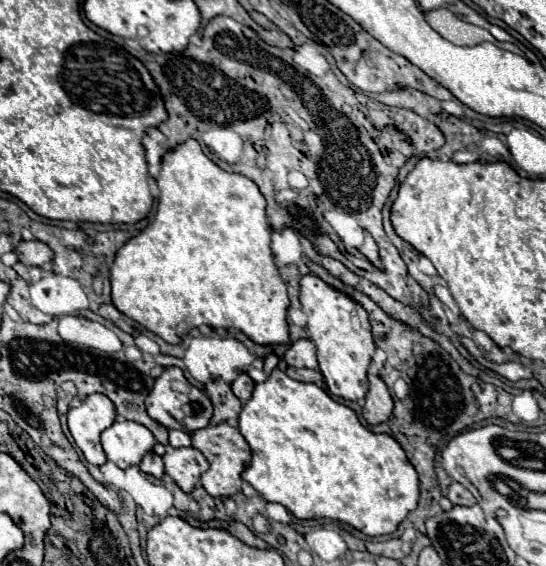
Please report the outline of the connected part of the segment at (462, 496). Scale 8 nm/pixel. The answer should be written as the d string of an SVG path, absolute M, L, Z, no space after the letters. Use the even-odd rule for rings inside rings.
M452 481L450 487L448 487L448 499L454 505L474 505L476 503L474 495L466 487L462 487L460 483L456 483L456 481Z

